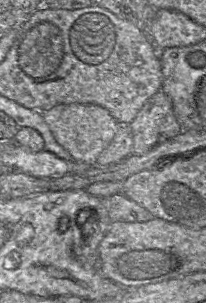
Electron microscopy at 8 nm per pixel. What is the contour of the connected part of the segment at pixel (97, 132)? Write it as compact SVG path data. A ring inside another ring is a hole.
M59 104L41 111L56 141L72 156L72 160L96 165L98 155L114 138L119 123L105 108L94 104Z

